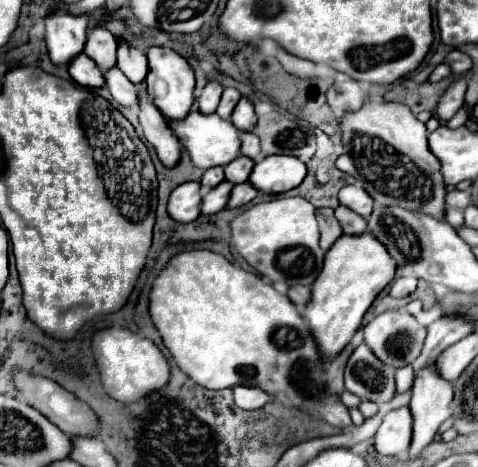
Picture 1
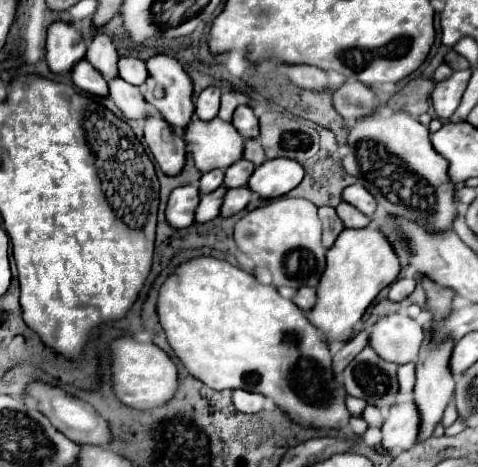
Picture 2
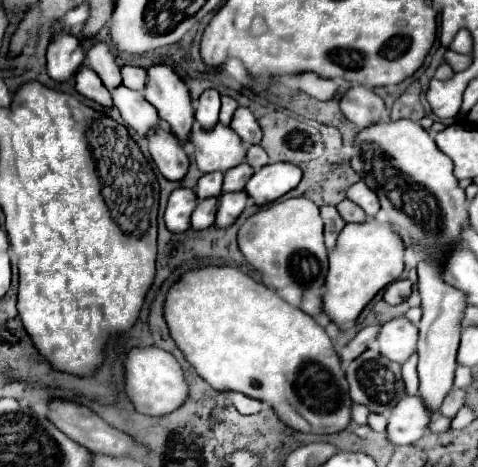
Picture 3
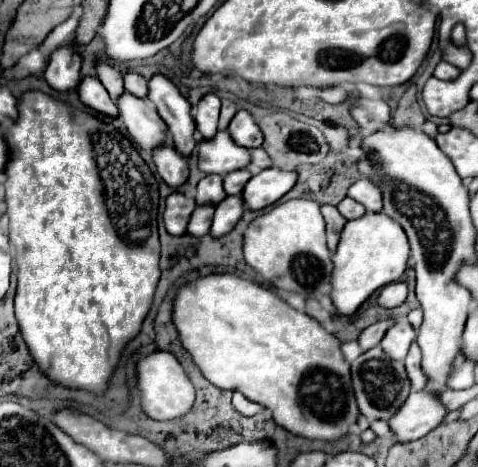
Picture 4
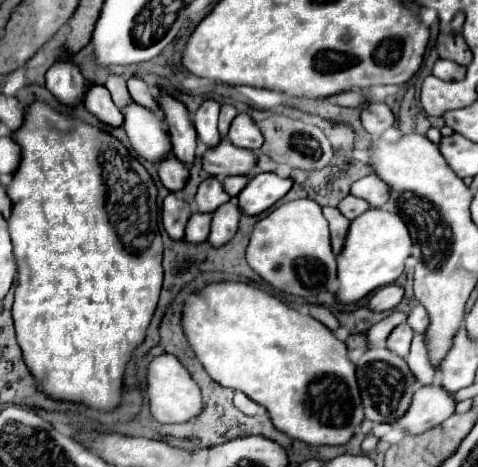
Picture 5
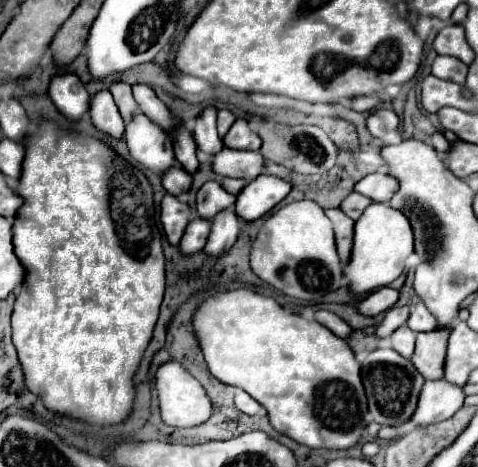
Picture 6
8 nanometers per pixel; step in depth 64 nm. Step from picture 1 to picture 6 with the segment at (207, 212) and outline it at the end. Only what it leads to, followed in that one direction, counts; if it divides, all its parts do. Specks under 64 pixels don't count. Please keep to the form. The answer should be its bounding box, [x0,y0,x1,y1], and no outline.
[180,218,210,256]

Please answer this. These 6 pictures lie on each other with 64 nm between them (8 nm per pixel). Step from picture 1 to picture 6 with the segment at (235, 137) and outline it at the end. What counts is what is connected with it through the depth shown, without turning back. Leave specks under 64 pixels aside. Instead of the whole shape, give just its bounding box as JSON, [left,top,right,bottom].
[212,148,264,182]

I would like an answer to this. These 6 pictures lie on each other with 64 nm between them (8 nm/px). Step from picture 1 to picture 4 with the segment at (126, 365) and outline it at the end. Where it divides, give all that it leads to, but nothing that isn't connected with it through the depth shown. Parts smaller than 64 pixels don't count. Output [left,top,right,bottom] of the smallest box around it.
[138,352,196,420]

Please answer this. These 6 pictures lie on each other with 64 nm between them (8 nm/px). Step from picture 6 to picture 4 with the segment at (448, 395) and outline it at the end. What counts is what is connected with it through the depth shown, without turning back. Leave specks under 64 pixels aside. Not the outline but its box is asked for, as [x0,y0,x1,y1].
[388,390,448,442]

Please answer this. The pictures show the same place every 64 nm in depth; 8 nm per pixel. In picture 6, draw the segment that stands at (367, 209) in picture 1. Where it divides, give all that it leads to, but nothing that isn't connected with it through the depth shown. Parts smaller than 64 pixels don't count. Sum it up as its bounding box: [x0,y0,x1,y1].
[354,172,398,202]

